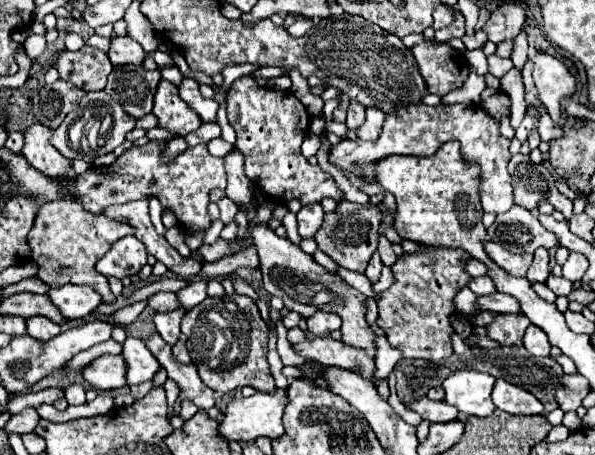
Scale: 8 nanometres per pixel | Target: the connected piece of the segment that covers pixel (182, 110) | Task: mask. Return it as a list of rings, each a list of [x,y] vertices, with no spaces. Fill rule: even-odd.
[[[160,80],[156,96],[154,96],[154,110],[158,118],[158,128],[164,128],[172,132],[174,136],[186,136],[188,132],[194,132],[200,128],[202,120],[180,100],[180,94],[174,84]]]

